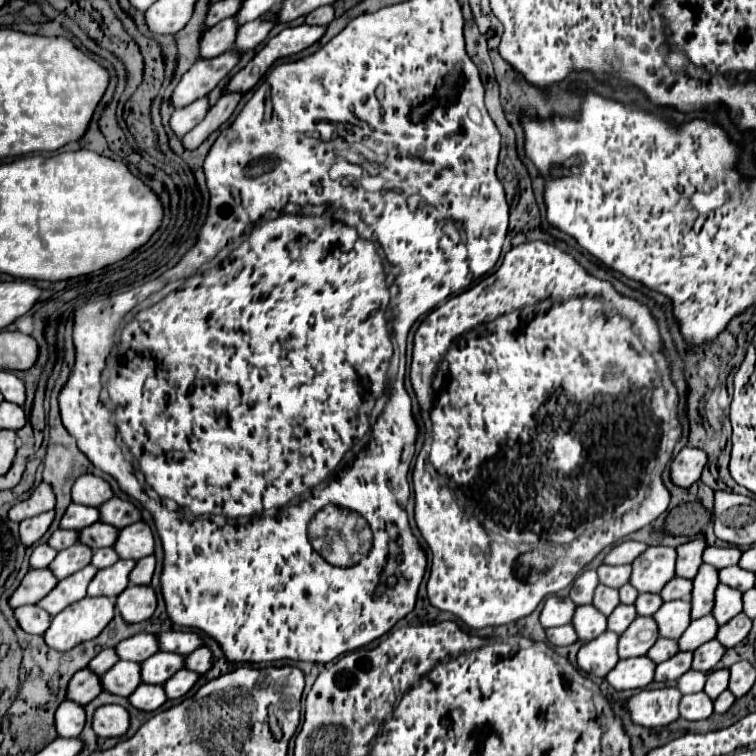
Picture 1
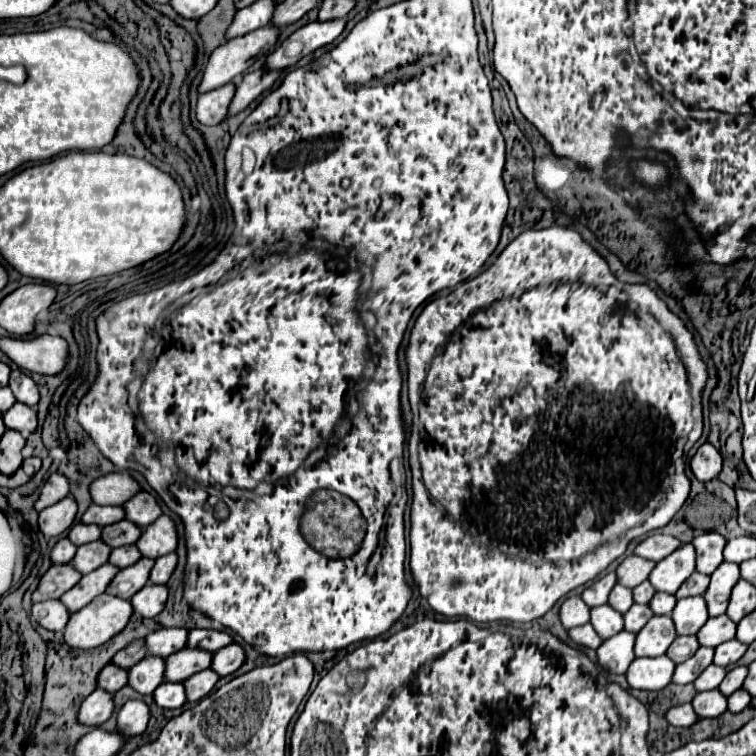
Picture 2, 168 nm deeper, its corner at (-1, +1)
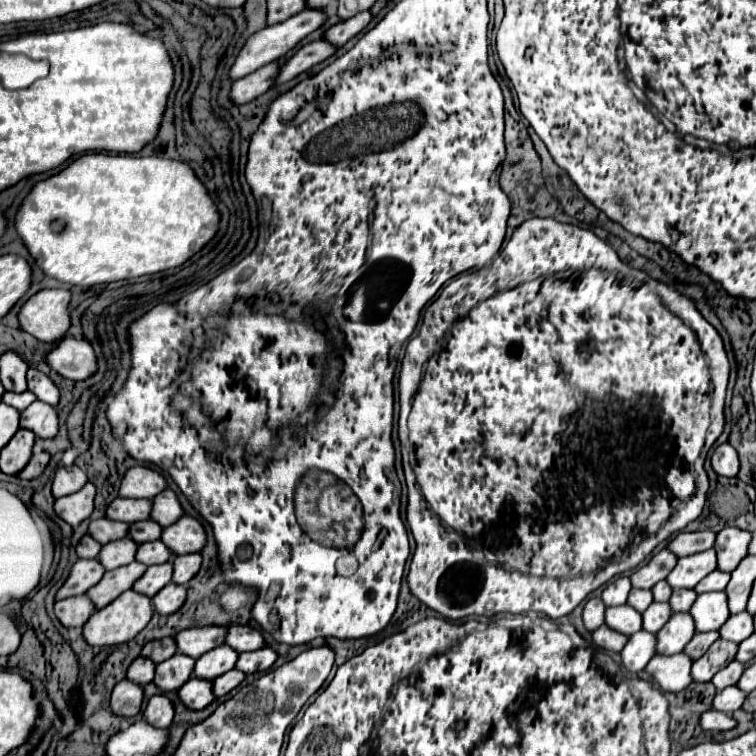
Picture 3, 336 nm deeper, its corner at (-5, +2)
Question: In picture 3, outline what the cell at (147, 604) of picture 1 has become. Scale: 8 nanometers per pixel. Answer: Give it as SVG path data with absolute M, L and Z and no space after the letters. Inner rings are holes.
M169 584L157 596L153 596L153 604L155 604L155 610L159 614L169 616L169 614L177 612L185 604L185 598L187 598L187 588L185 586Z

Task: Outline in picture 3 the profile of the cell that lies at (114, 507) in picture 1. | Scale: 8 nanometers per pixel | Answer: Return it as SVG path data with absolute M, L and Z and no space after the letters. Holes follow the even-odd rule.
M163 490L159 496L153 498L151 518L155 522L159 522L163 528L175 524L183 514L185 512L181 508L181 502L179 502L179 498L177 498L177 494L173 490Z

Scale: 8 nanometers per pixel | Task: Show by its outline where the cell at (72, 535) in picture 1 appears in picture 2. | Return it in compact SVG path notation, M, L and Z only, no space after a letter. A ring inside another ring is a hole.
M77 523L77 525L73 525L73 527L69 529L67 539L69 539L73 545L83 545L83 543L97 541L97 539L99 539L99 533L101 533L101 527L97 527L97 525Z

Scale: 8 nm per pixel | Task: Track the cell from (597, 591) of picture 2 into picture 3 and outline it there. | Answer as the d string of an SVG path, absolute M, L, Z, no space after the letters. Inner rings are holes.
M621 576L621 578L617 578L615 582L611 582L611 584L609 584L609 586L603 590L601 598L605 600L605 604L607 604L607 606L625 604L631 588L633 588L633 586L631 586L631 580L629 580L629 576Z

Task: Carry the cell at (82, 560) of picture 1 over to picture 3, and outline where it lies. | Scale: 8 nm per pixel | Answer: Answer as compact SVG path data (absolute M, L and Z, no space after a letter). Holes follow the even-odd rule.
M121 538L121 540L115 540L111 544L105 544L103 546L103 552L99 554L99 560L101 564L107 568L107 570L115 570L119 566L125 566L125 564L131 564L135 560L135 554L137 554L137 548L139 544L133 540L133 538Z

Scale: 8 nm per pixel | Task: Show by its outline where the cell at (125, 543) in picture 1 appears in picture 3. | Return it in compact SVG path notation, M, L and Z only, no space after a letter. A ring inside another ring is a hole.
M183 516L175 524L163 528L161 540L175 552L175 554L191 554L201 552L207 544L207 534L203 524L197 518Z

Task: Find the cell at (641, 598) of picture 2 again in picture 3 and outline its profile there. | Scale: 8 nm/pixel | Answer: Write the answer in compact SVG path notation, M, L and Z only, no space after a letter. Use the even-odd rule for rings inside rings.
M663 580L663 582L659 582L659 584L653 588L653 596L655 596L655 600L657 600L657 602L669 602L671 592L673 592L673 588L671 588L665 580Z

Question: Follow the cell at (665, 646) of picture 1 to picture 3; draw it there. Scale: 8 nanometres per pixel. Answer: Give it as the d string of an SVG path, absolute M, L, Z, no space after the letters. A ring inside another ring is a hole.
M705 632L705 634L695 634L693 636L693 640L691 640L691 644L687 644L687 648L685 648L685 652L691 656L691 658L701 658L707 650L709 650L709 646L715 642L715 640L719 640L719 632Z

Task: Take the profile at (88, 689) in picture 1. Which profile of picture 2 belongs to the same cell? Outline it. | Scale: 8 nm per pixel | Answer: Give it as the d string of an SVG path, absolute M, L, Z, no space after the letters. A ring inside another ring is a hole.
M105 665L99 675L97 675L97 687L107 691L107 693L115 693L117 689L127 685L127 671L125 669L117 669L115 665Z

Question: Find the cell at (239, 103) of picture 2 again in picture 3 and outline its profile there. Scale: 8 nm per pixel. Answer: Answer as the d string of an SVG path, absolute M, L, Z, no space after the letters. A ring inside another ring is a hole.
M317 40L311 44L305 44L303 48L299 48L291 58L287 58L287 62L281 68L281 74L277 76L277 82L289 82L295 76L299 76L301 72L321 64L323 60L331 58L337 52L337 46L327 42L327 40Z

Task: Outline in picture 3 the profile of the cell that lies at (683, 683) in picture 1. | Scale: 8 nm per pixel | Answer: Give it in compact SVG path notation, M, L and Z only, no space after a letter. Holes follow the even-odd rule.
M733 660L733 662L729 662L725 668L721 668L721 670L713 676L711 682L715 684L717 690L723 690L723 688L727 688L727 686L737 684L743 672L745 672L745 666L743 666L741 662L737 662L737 660Z

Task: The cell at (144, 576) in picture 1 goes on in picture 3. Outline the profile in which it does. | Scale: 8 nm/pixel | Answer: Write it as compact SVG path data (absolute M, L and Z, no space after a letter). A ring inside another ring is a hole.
M185 554L185 556L175 556L175 584L187 584L199 570L201 570L201 554Z

